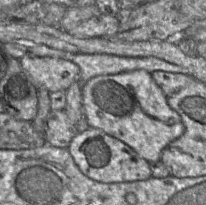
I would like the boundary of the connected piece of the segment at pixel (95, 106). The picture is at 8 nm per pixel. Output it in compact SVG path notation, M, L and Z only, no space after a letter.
M146 70L102 75L90 79L82 87L83 114L89 127L101 129L131 147L141 158L148 162L158 162L162 151L185 130L181 117L167 103L167 96Z

